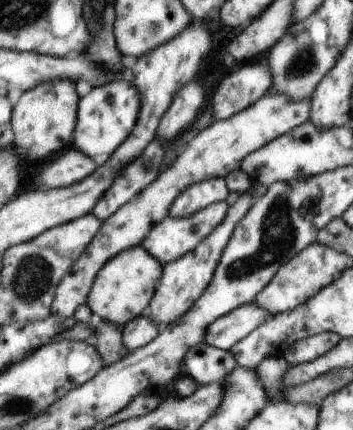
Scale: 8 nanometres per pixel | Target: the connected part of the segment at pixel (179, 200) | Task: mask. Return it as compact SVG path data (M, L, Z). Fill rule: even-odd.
M216 177L196 183L176 197L170 206L169 213L176 218L190 216L209 204L224 201L228 193L223 178Z

